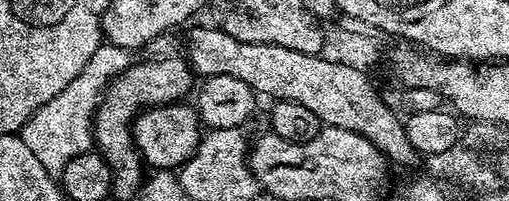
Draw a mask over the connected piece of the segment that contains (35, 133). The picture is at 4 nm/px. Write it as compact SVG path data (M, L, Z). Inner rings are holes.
M102 43L84 66L84 71L27 120L20 131L20 137L35 153L36 160L40 161L46 172L55 178L61 177L68 161L91 151L94 144L93 120L101 95L111 79L122 74L131 64L131 51L118 45Z

